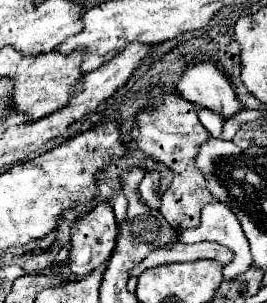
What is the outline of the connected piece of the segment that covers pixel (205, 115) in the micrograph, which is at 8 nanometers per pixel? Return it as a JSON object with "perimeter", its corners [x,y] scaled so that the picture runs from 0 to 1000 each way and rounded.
{"perimeter":[[[738,353],[738,386],[745,386],[745,399],[760,406],[760,419],[768,419],[798,452],[820,452],[828,419],[835,419],[835,386],[828,386],[828,380],[813,380],[813,373],[783,366],[783,360]]]}

